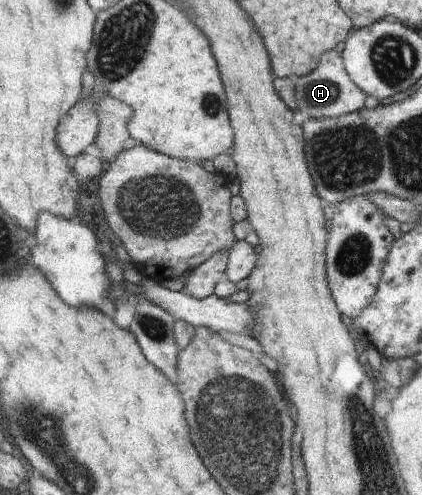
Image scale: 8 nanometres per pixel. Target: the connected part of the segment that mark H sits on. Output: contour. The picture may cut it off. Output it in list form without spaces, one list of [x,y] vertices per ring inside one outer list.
[[[335,50],[326,53],[320,61],[319,68],[309,75],[292,76],[290,79],[295,84],[297,111],[306,113],[312,120],[340,118],[360,112],[369,95],[351,79],[345,67],[343,53]]]

